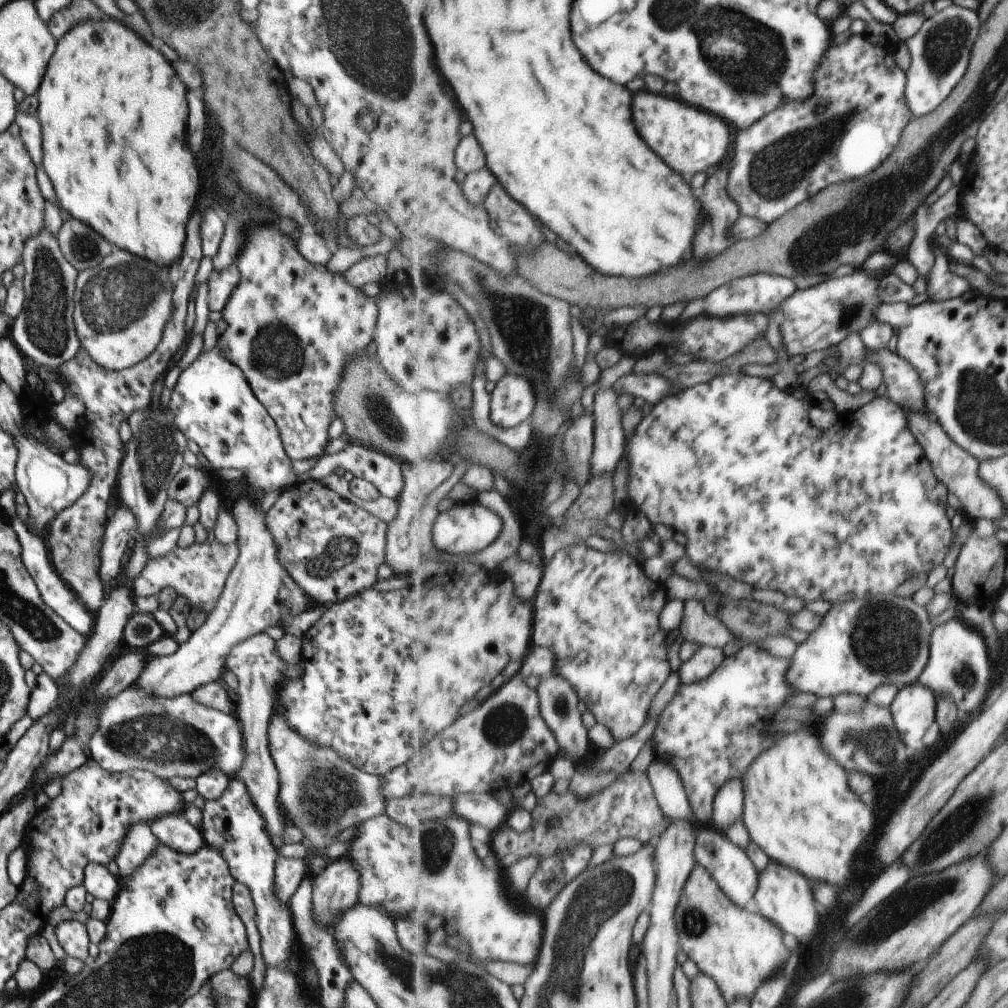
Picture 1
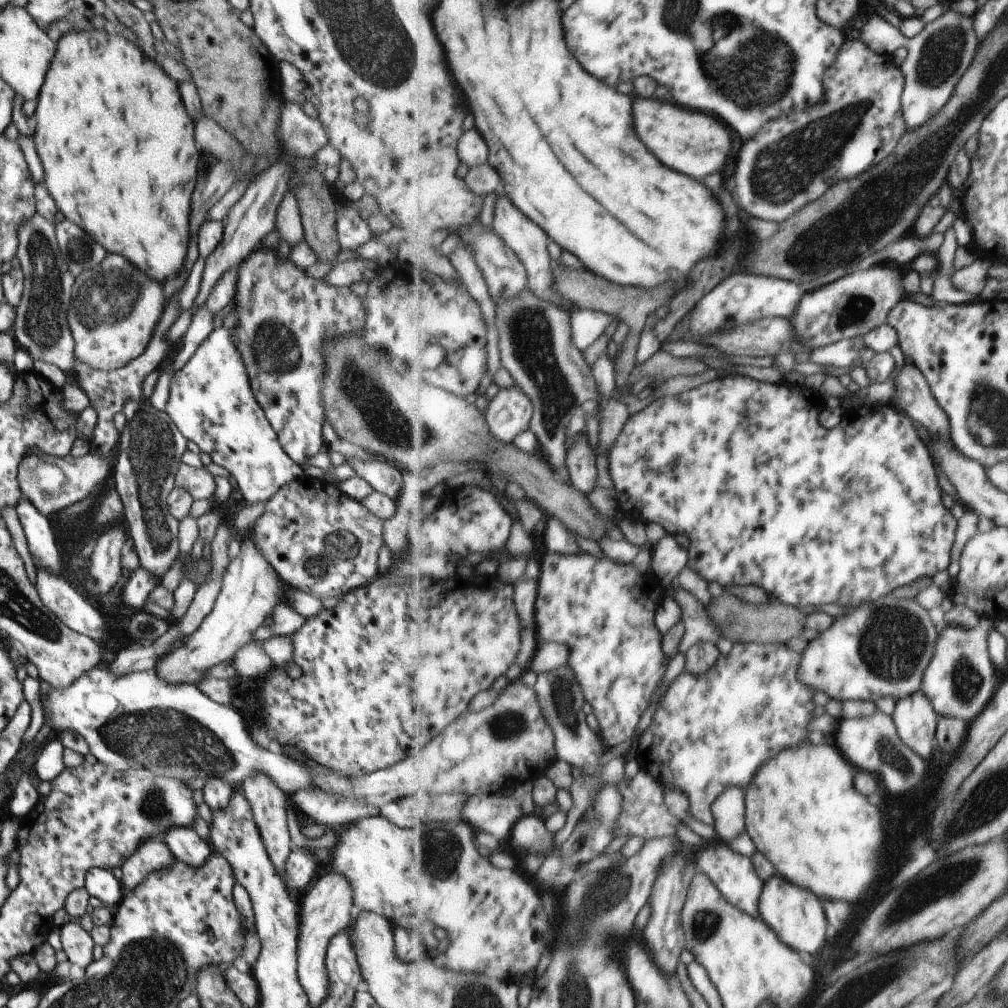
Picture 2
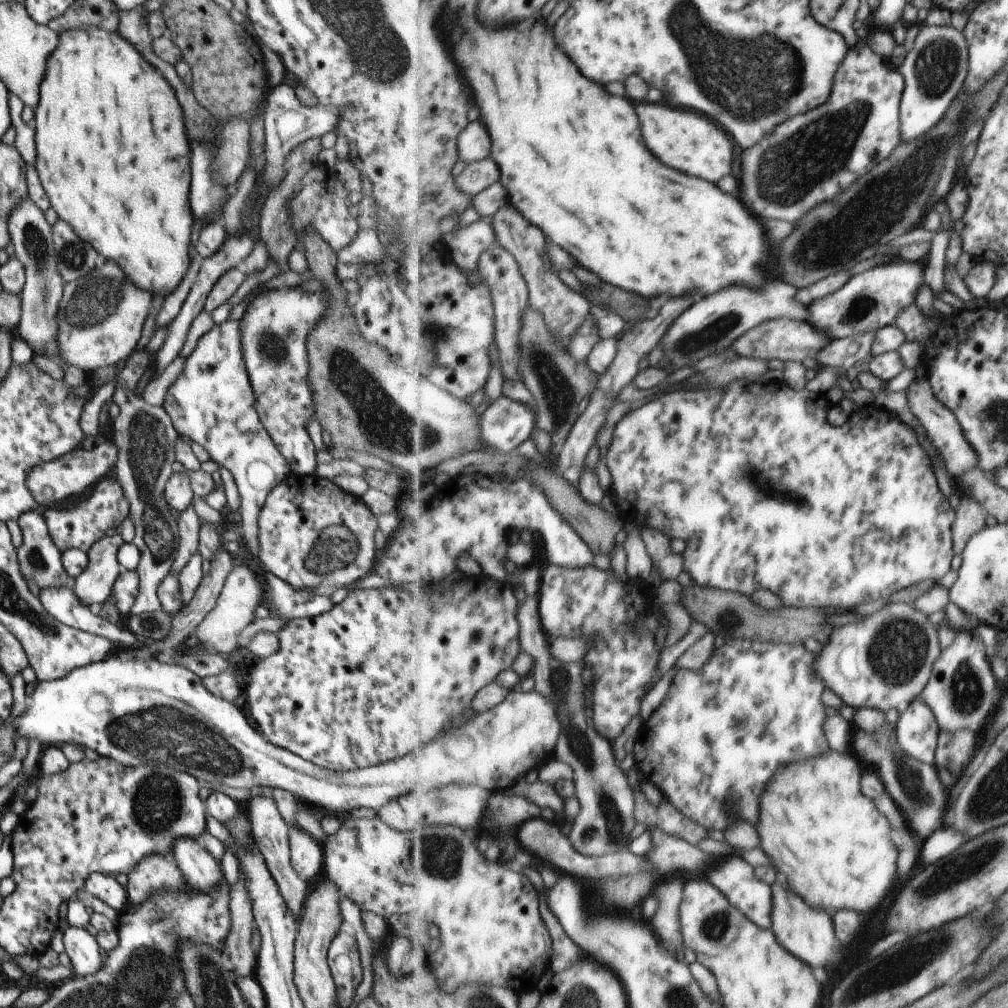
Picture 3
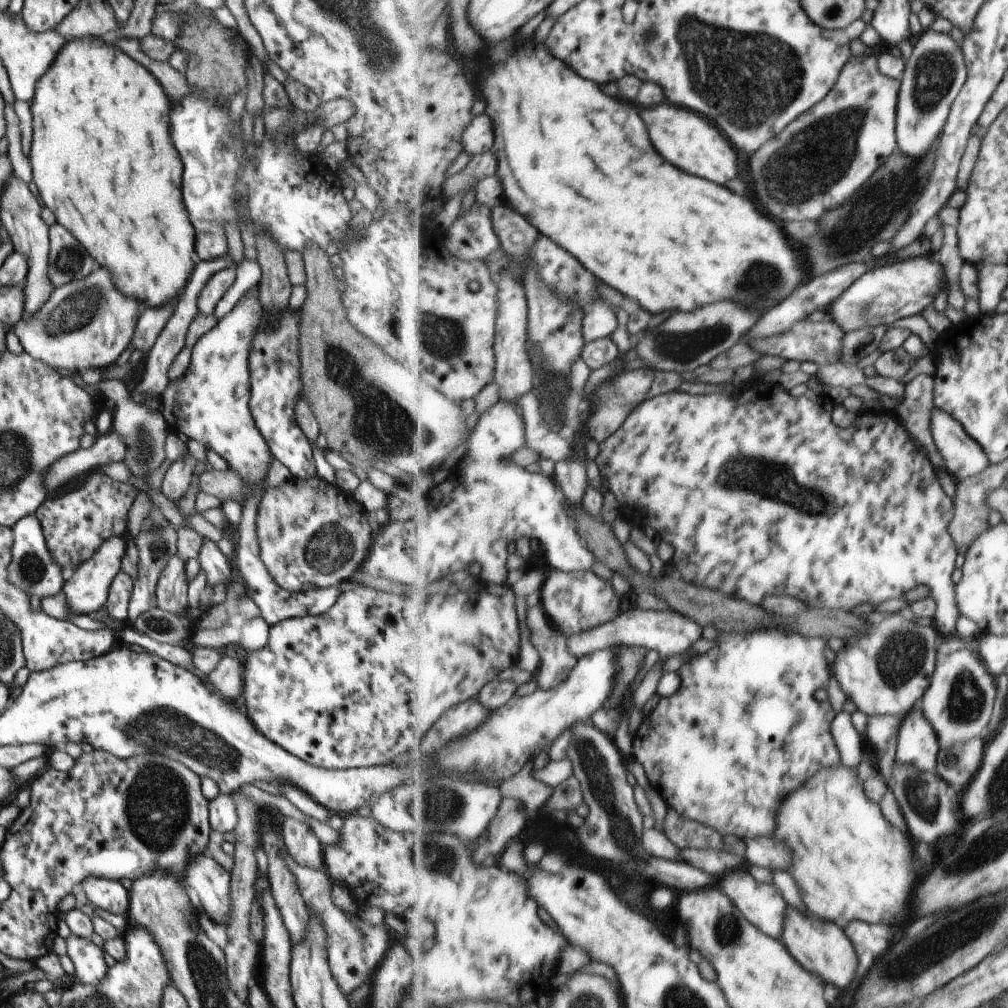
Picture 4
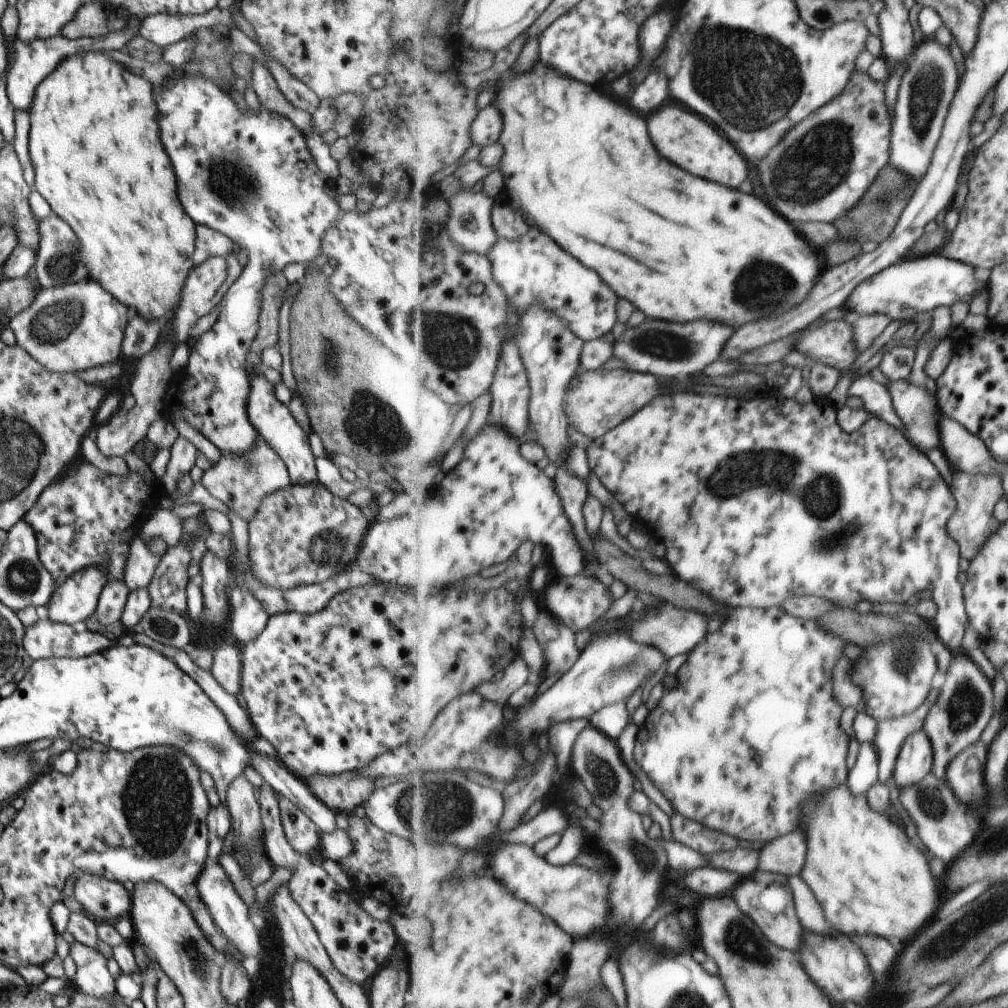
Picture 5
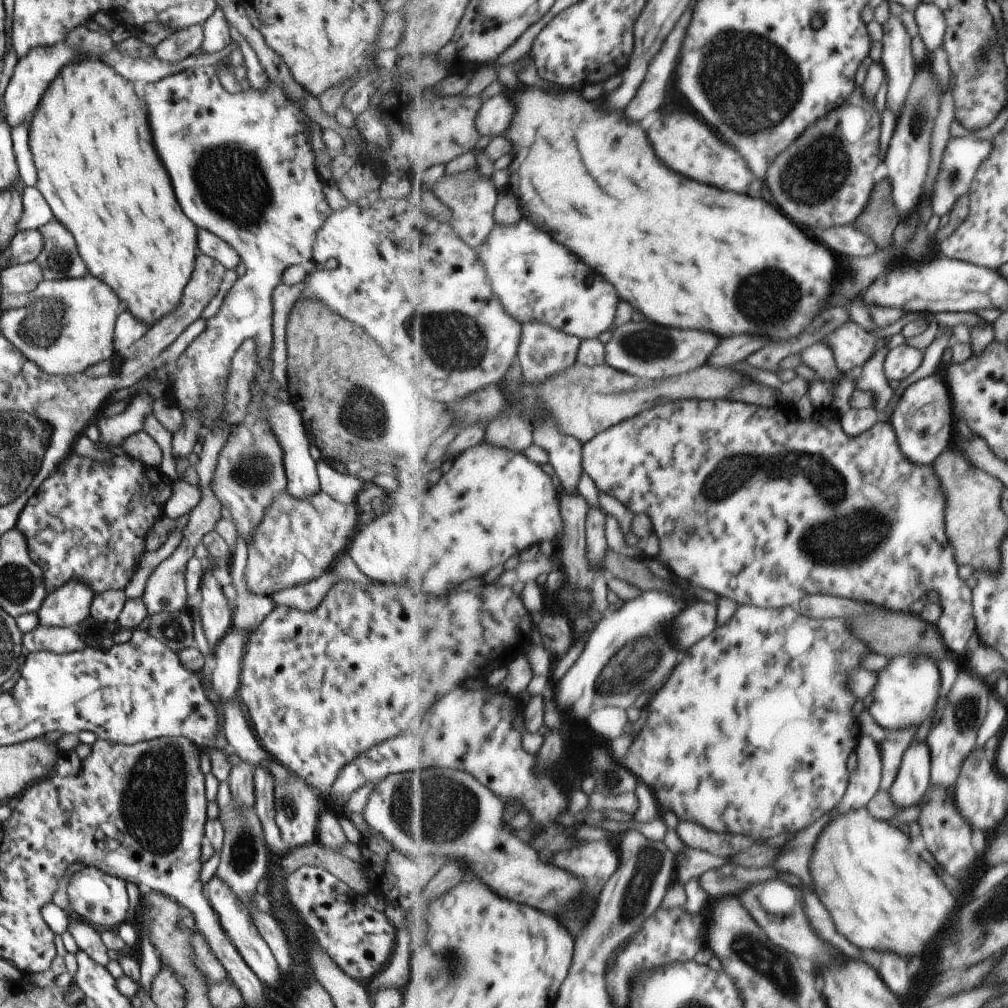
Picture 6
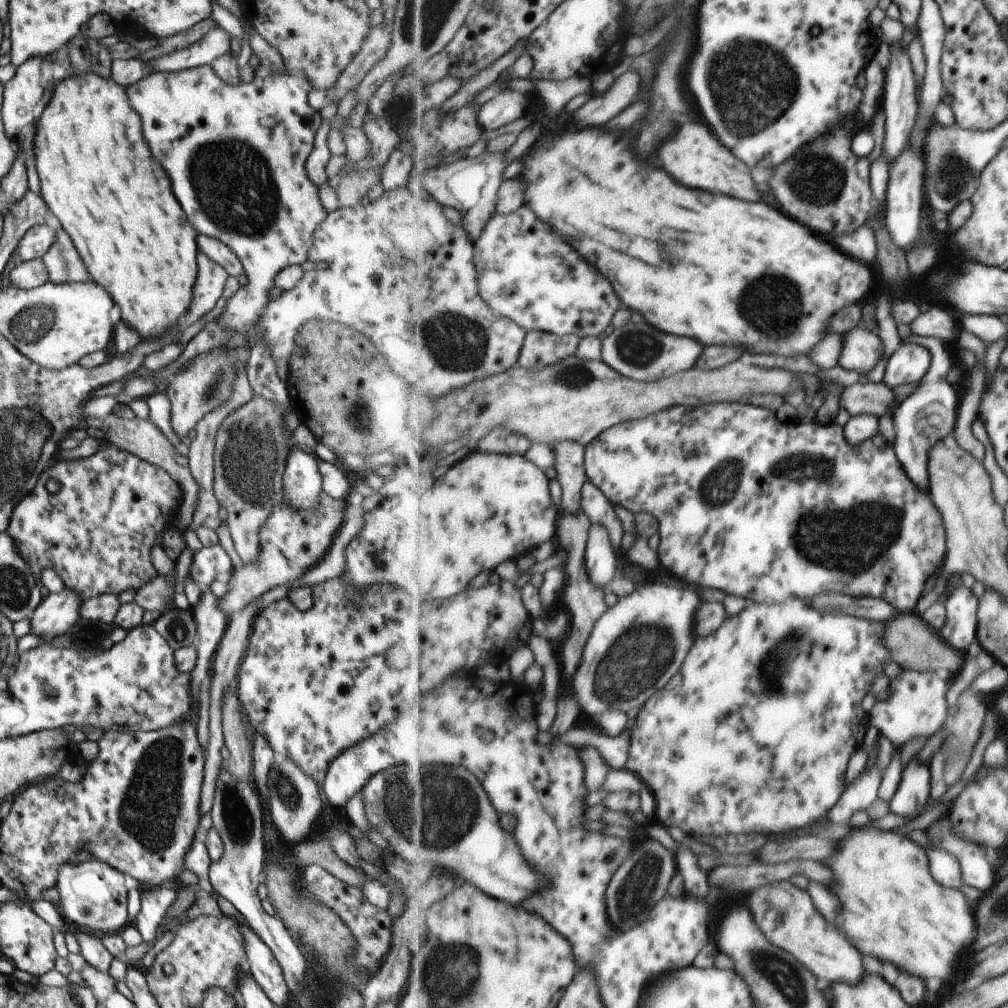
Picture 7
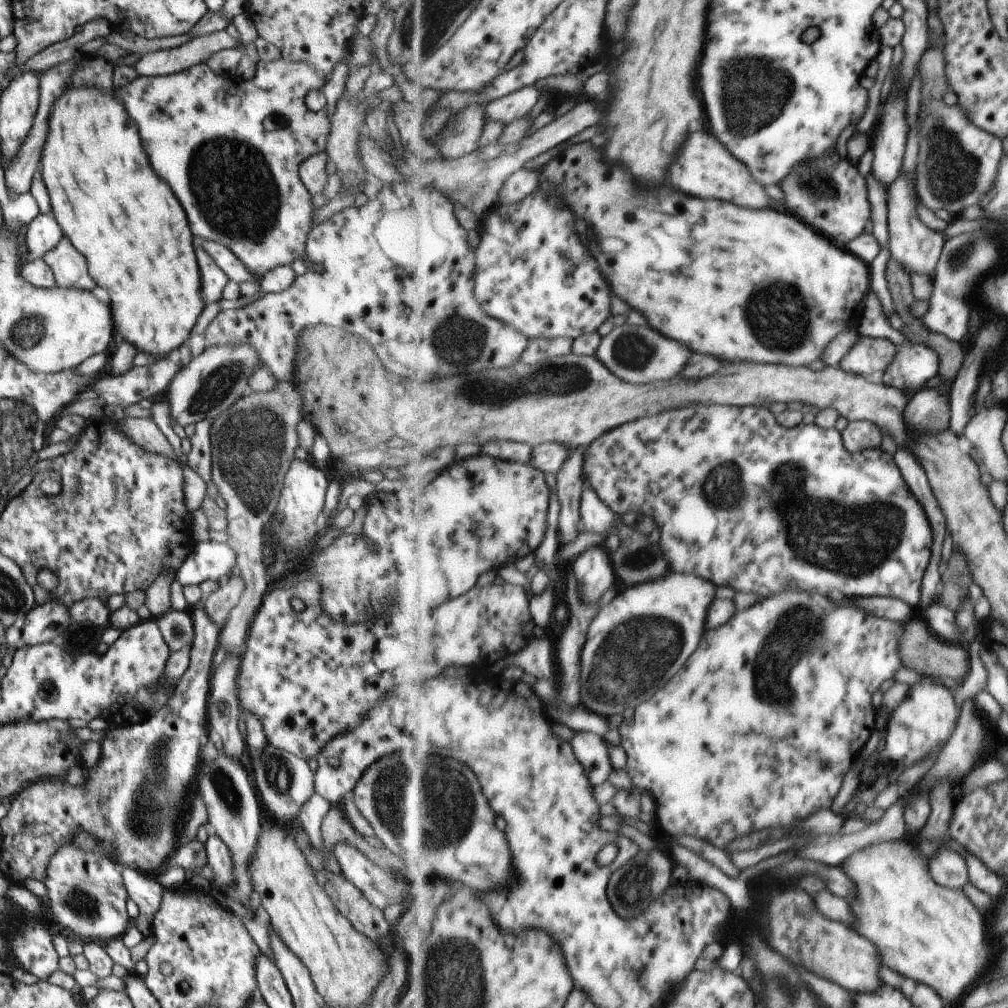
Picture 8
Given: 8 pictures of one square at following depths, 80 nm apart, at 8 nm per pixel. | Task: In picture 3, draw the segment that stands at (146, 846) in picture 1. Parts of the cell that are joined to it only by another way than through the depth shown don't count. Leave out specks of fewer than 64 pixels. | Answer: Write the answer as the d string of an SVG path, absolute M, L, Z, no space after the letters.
M148 854L137 862L137 864L126 874L127 882L123 886L126 892L127 905L138 905L143 902L149 894L156 890L169 889L178 891L185 885L181 871L177 868L173 858L160 854Z

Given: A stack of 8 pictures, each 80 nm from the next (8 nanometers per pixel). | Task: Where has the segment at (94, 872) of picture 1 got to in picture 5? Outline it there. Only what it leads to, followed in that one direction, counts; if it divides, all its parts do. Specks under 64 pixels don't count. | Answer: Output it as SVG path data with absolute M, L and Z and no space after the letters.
M82 874L74 880L73 896L94 922L113 923L116 918L129 914L130 893L115 881Z

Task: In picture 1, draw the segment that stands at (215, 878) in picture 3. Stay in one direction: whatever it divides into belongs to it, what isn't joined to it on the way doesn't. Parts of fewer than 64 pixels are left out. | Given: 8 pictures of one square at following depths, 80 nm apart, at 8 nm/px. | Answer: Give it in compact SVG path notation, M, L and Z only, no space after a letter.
M169 813L148 822L159 841L182 853L192 853L205 844L200 831L177 813Z

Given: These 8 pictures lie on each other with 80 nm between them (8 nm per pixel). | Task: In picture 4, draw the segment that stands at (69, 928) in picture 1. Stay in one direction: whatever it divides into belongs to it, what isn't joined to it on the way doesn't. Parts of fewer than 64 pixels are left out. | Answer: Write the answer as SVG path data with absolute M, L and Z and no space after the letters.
M70 933L65 941L66 955L74 972L72 980L81 984L96 985L104 979L108 966L103 961L103 951L90 939Z

